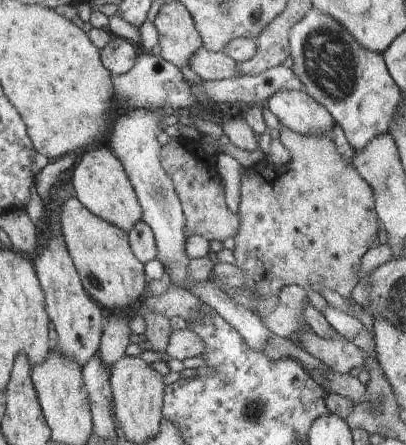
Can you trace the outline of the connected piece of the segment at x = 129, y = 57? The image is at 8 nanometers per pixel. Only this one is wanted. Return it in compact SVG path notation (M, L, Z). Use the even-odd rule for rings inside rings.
M114 36L100 51L103 66L113 77L127 74L135 66L140 53L139 46L123 37Z

